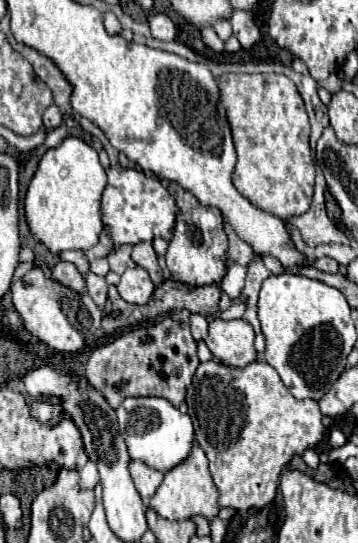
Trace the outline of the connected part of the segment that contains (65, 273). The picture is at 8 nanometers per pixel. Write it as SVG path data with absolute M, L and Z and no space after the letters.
M59 262L51 272L53 272L53 280L65 284L73 292L87 292L83 276L77 272L77 268L71 262Z

